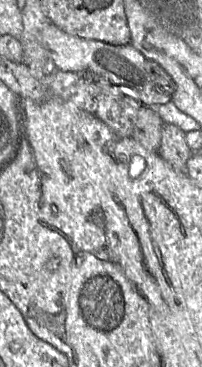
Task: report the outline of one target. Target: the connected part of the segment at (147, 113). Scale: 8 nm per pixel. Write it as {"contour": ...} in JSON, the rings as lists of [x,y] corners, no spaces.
{"contour":[[[142,105],[137,113],[131,137],[148,150],[158,152],[163,124],[155,108]]]}

